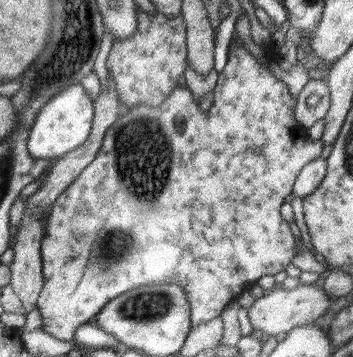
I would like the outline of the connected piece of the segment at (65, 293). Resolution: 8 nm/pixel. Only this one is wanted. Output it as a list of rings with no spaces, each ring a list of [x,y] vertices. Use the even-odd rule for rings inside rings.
[[[239,39],[230,45],[228,63],[224,70],[218,73],[218,85],[214,87],[214,105],[208,113],[200,111],[188,87],[174,88],[170,96],[166,97],[158,107],[137,105],[123,112],[116,123],[106,131],[103,144],[94,161],[82,170],[66,192],[58,196],[56,202],[48,209],[49,218],[41,243],[43,286],[37,299],[37,307],[44,324],[41,330],[62,341],[75,340],[77,329],[82,324],[88,323],[88,320],[100,312],[102,307],[114,297],[143,285],[160,283],[177,283],[182,287],[191,305],[191,325],[196,326],[220,315],[230,301],[238,300],[241,293],[254,286],[262,276],[285,271],[286,266],[290,265],[290,261],[295,256],[296,240],[289,224],[280,215],[280,205],[285,203],[284,199],[288,195],[292,194],[292,187],[300,170],[313,159],[320,158],[322,149],[325,147],[320,140],[306,141],[307,130],[296,122],[296,116],[294,116],[296,102],[292,99],[286,83],[279,81],[270,68],[263,65],[263,62],[257,61]]]

